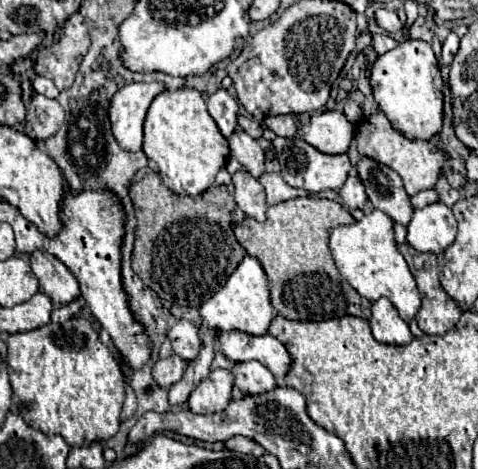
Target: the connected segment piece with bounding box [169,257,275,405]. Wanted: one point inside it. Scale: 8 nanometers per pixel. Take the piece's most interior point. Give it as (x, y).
(243, 304)

